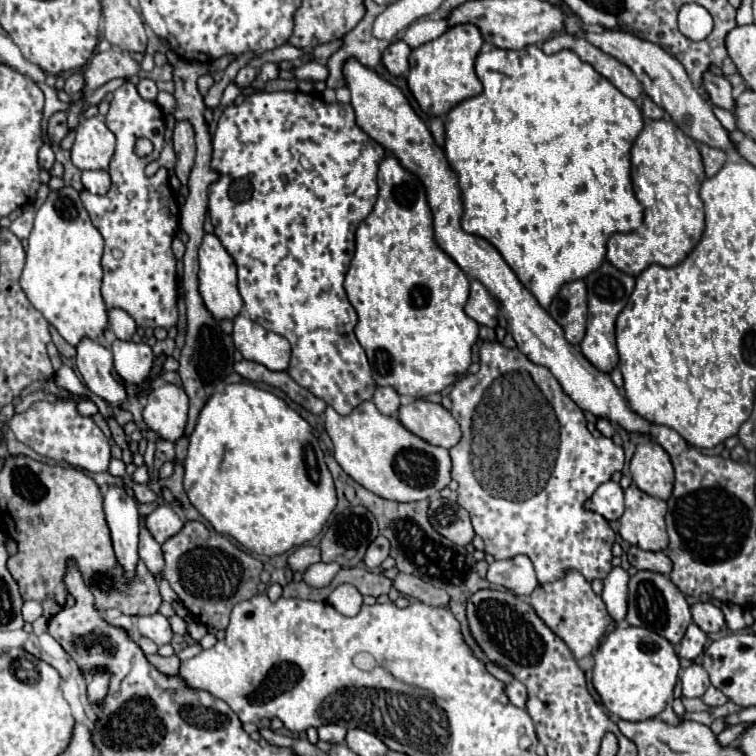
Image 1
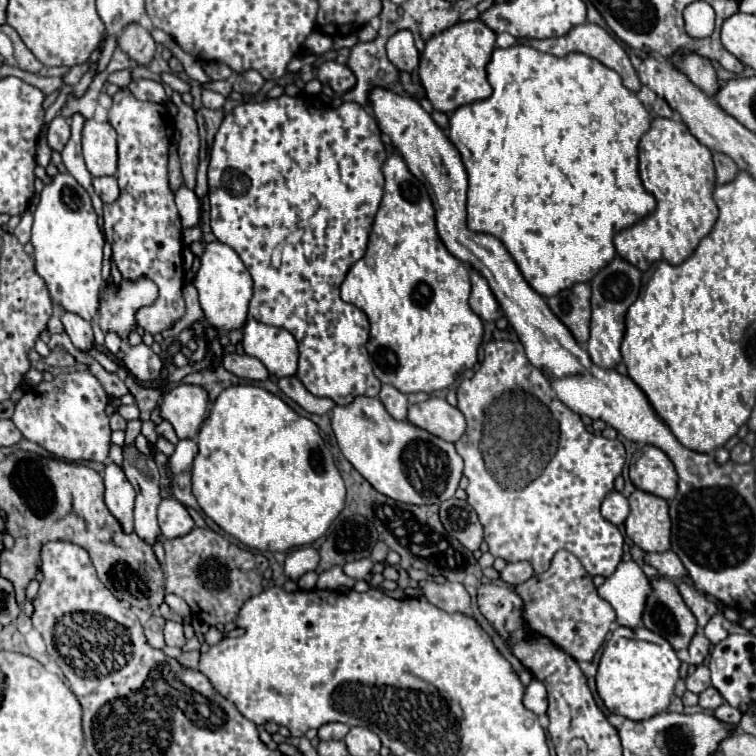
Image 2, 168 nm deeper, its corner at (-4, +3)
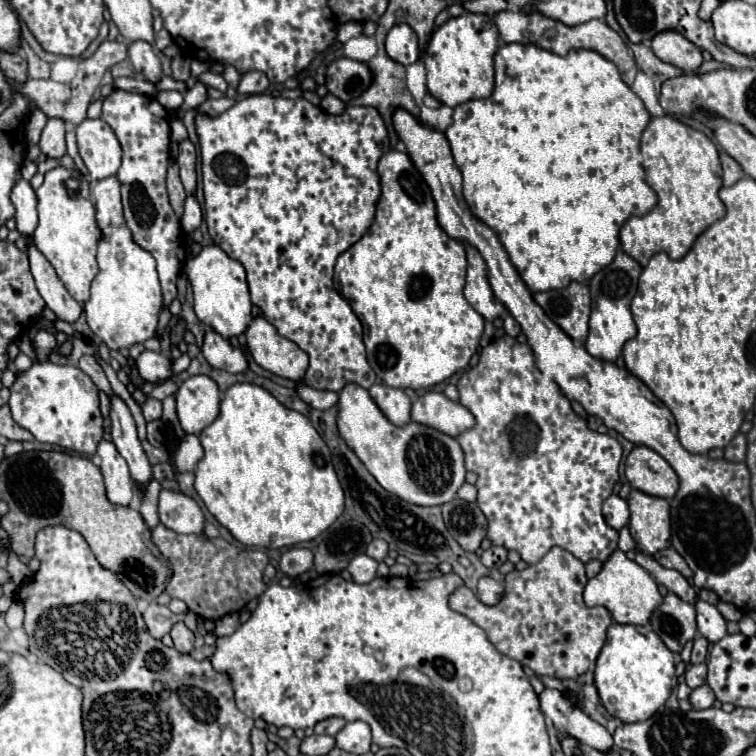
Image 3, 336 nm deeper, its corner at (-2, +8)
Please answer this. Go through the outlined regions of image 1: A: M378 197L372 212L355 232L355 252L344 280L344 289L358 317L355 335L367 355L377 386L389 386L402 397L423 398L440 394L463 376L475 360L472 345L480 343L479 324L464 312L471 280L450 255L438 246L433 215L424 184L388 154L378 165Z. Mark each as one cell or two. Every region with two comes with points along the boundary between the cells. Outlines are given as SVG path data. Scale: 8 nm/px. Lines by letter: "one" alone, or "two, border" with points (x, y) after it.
A: one

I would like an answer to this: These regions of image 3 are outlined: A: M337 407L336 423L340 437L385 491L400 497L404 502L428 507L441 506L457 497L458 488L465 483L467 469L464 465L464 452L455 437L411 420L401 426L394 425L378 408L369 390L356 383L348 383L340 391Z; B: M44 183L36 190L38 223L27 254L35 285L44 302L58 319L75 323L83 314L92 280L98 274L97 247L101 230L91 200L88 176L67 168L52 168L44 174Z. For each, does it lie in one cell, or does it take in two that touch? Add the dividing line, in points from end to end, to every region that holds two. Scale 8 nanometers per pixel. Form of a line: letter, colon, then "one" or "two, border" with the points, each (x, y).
A: one
B: two, border (31, 243), (53, 268), (65, 290), (77, 302), (82, 304)

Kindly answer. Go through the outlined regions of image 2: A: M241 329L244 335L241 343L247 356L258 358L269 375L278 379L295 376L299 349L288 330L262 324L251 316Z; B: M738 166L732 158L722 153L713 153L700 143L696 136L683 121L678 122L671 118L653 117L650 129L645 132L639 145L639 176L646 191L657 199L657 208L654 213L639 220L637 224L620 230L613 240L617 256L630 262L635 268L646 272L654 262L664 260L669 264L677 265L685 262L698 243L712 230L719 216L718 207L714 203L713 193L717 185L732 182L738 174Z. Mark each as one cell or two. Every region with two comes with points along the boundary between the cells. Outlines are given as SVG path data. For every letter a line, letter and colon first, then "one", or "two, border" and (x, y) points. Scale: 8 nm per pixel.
A: one
B: two, border (713, 153), (712, 161), (715, 182), (717, 184)

